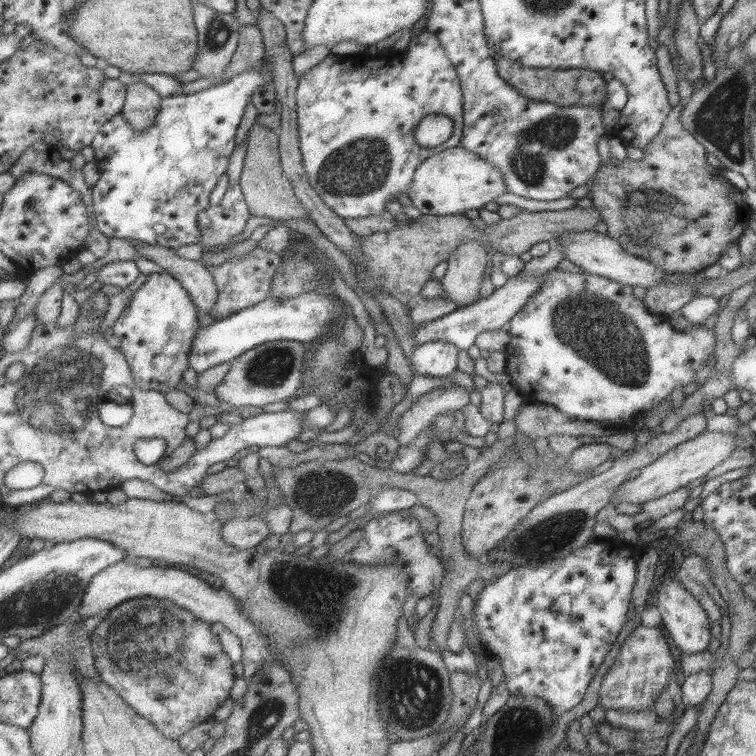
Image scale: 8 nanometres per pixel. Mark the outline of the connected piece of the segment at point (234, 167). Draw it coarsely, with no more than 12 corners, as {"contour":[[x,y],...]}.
{"contour":[[248,141],[230,155],[226,191],[197,212],[199,243],[220,249],[238,239],[249,218],[239,188]]}

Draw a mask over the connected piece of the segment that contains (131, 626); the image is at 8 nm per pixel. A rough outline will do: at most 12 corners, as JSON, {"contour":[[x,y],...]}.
{"contour":[[129,598],[90,636],[95,669],[177,740],[233,685],[208,622]]}

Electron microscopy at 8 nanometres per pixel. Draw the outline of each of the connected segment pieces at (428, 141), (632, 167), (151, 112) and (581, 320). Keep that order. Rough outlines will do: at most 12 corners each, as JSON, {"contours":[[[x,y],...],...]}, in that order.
{"contours":[[[427,114],[415,125],[415,143],[434,148],[451,136],[447,116]],[[679,125],[601,165],[606,234],[666,273],[739,240],[742,191]],[[143,82],[126,86],[120,110],[141,131],[151,125],[161,98]],[[549,270],[480,391],[623,423],[715,349],[632,288]]]}

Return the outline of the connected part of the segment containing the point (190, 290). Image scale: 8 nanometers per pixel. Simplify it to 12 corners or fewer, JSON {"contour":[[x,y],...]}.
{"contour":[[153,244],[133,245],[181,283],[191,302],[209,313],[218,293],[198,260]]}

